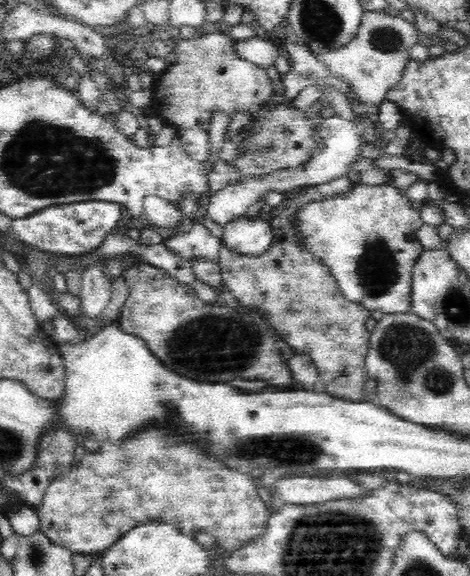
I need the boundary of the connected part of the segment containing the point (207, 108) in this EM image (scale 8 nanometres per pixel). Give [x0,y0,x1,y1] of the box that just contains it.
[151,33,274,132]

